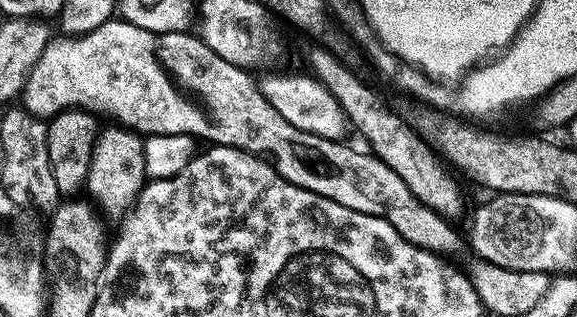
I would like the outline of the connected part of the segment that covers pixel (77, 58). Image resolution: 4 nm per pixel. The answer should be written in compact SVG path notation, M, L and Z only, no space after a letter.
M112 20L88 34L61 40L48 43L44 54L29 72L21 93L22 99L25 98L24 105L39 118L50 120L62 110L90 110L96 116L113 114L124 127L143 136L189 134L196 140L204 138L207 144L232 146L269 160L275 171L294 186L325 196L337 204L345 204L345 208L353 208L353 212L383 218L402 238L409 240L409 244L420 246L422 250L447 252L443 250L454 248L455 230L447 223L448 219L421 203L393 168L387 167L370 152L362 154L351 146L342 146L342 141L293 128L293 124L269 104L256 79L251 79L244 67L221 60L221 56L217 56L217 52L194 33L154 34L128 22Z

